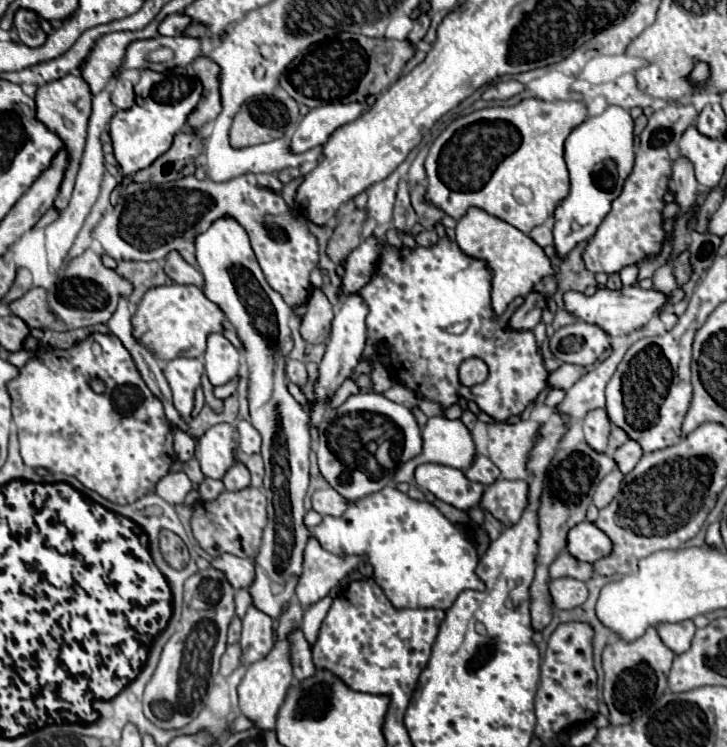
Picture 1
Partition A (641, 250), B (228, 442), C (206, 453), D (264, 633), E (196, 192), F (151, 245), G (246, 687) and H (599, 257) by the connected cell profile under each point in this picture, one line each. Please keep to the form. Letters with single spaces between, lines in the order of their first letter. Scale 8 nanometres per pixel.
A H
B C
D
E F
G

